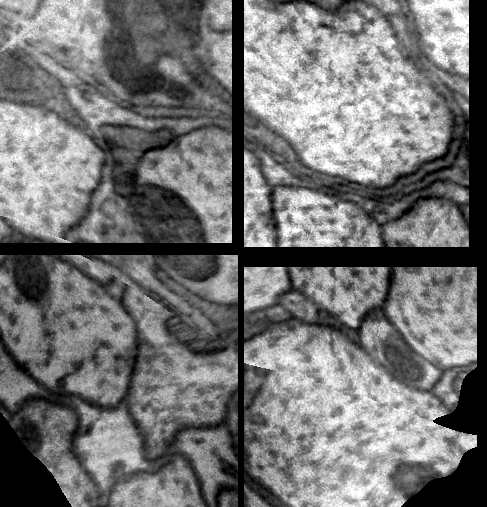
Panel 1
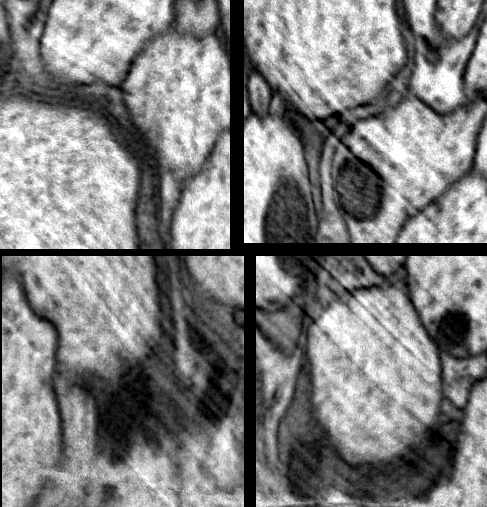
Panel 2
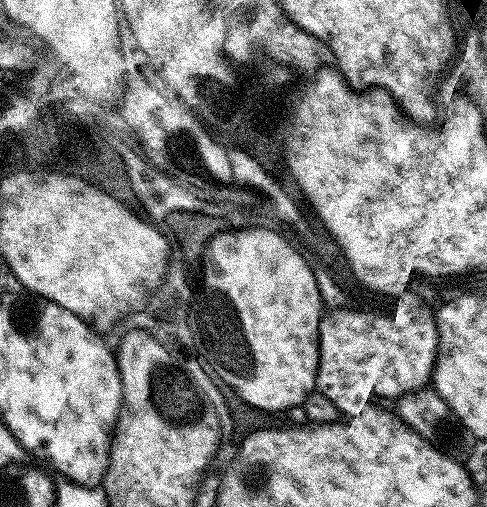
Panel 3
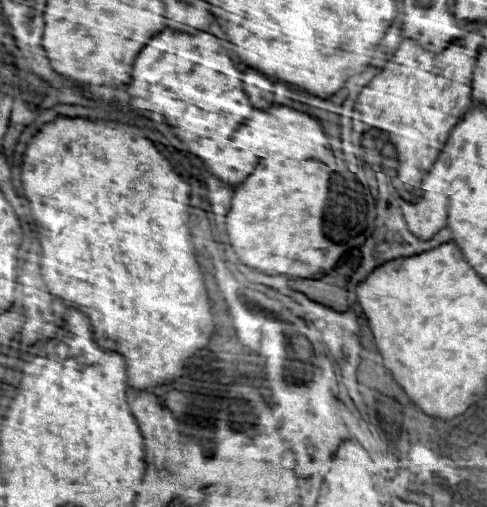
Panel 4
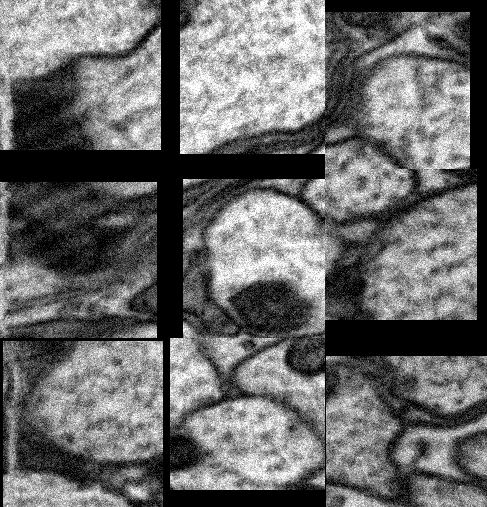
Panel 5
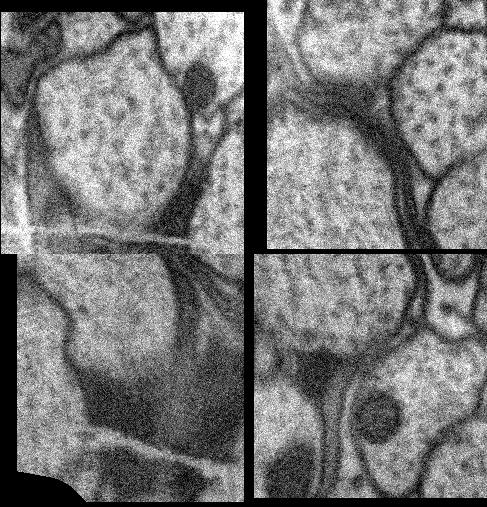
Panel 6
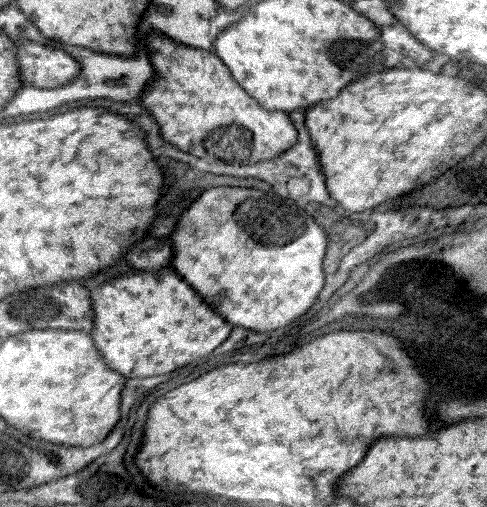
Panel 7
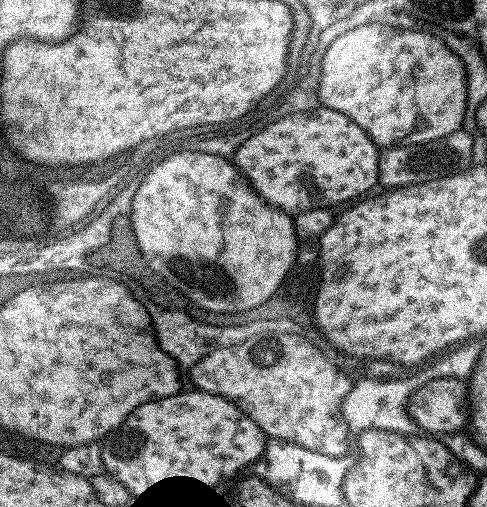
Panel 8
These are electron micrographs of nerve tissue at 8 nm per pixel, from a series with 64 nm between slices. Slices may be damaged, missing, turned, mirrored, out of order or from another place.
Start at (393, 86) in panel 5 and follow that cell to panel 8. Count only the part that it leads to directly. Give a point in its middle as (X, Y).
(400, 88)

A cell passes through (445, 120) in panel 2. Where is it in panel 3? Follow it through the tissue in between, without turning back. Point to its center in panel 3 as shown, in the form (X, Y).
(165, 438)

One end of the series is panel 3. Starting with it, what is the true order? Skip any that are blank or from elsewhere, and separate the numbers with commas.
3, 4, 2, 1, 7, 5, 6, 8

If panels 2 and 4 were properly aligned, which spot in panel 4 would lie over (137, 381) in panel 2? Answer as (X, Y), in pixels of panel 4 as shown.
(209, 379)

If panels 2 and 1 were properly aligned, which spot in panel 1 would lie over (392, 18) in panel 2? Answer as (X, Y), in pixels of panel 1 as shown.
(285, 500)

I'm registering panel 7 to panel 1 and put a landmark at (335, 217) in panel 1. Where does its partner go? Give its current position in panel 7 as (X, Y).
(161, 353)

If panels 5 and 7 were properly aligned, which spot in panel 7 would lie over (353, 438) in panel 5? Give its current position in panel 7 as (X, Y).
(194, 91)

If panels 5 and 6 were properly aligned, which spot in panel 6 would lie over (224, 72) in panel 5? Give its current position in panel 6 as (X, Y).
(337, 242)

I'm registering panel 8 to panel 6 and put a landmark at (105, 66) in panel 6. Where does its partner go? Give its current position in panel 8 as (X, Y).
(146, 350)

